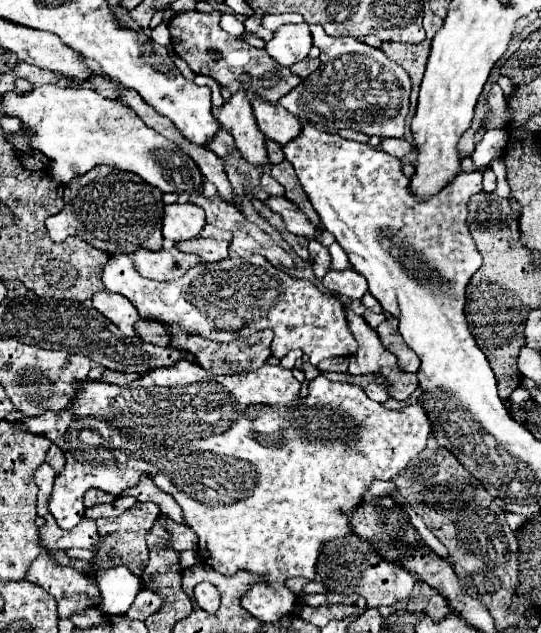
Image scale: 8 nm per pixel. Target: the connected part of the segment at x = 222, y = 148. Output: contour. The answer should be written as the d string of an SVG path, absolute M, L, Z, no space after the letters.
M220 128L220 132L218 132L218 136L214 136L214 140L210 140L210 144L206 144L216 156L226 156L226 154L230 154L232 150L234 150L234 140L232 140L232 136L226 132L226 130L222 130Z

